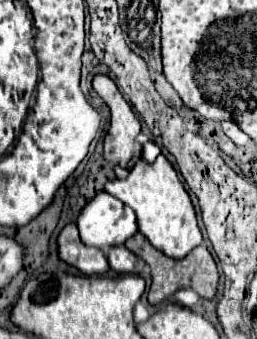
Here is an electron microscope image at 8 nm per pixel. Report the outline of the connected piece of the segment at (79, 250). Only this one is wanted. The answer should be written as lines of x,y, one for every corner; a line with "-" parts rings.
66,224
58,236
60,258
78,268
82,274
106,274
110,270
108,260
102,250
86,246
80,236
76,224

